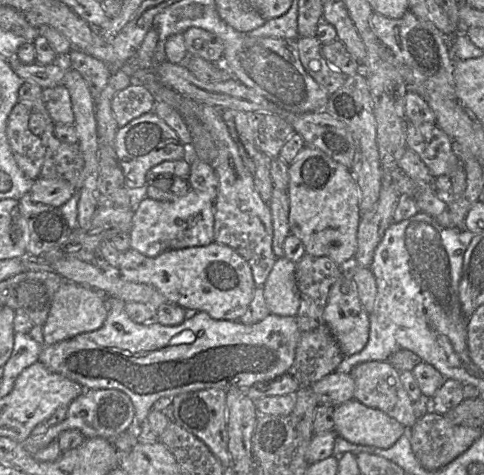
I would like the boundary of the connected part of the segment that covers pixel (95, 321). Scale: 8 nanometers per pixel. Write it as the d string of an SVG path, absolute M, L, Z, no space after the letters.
M65 281L53 296L46 322L42 326L45 345L70 339L78 334L100 328L108 315L106 300L102 294L87 286Z

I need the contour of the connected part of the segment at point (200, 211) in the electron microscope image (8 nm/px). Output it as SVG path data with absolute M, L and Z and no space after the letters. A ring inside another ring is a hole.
M191 188L176 200L158 201L144 196L137 199L129 236L130 248L148 257L167 250L206 246L214 242L214 201Z

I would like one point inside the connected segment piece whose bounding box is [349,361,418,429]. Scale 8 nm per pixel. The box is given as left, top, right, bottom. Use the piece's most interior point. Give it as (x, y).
(377, 384)

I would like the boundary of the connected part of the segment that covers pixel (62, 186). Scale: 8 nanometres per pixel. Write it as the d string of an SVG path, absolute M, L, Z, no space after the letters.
M39 177L29 191L33 201L61 207L75 193L76 188L66 180Z

